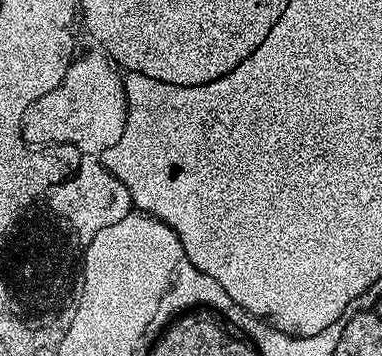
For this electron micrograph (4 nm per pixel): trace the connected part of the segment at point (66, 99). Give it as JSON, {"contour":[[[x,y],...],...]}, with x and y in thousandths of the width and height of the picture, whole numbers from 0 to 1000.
{"contour":[[[275,146],[196,157],[168,222],[126,267],[76,287],[58,317],[58,388],[81,413],[196,407],[215,430],[264,435],[325,379],[330,258],[312,185]]]}

